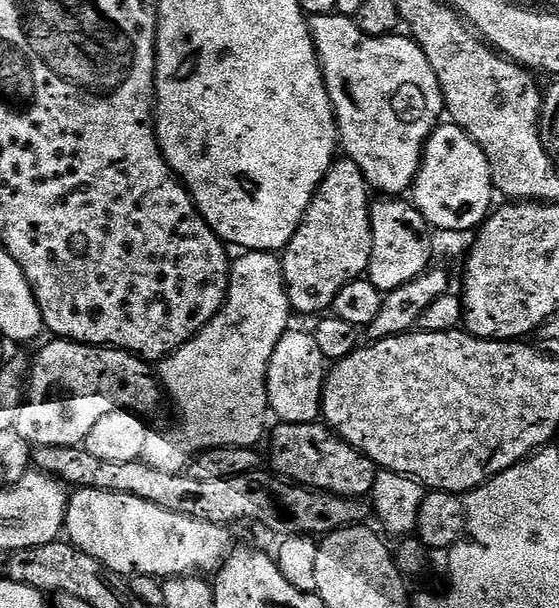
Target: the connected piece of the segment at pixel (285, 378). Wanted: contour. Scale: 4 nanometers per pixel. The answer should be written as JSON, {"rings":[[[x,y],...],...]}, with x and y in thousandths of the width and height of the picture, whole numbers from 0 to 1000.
{"rings":[[[517,541],[496,561],[478,600],[478,666],[499,696],[560,696],[572,688],[578,671],[578,625],[581,592],[555,543]]]}

